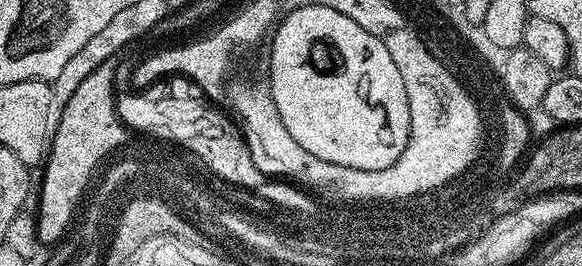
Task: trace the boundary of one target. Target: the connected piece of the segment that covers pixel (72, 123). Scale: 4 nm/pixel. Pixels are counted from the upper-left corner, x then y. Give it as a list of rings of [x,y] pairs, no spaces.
[[[117,57],[104,60],[104,64],[95,68],[83,80],[80,88],[72,92],[72,100],[64,104],[64,112],[52,140],[50,157],[44,163],[46,175],[42,178],[42,203],[36,209],[38,238],[43,244],[48,244],[62,234],[62,226],[66,226],[66,218],[70,218],[75,197],[91,175],[98,158],[102,158],[102,154],[109,152],[116,143],[124,141],[124,132],[128,127],[122,123],[122,117],[118,114],[118,99],[114,90],[114,81],[118,78],[118,61]]]

